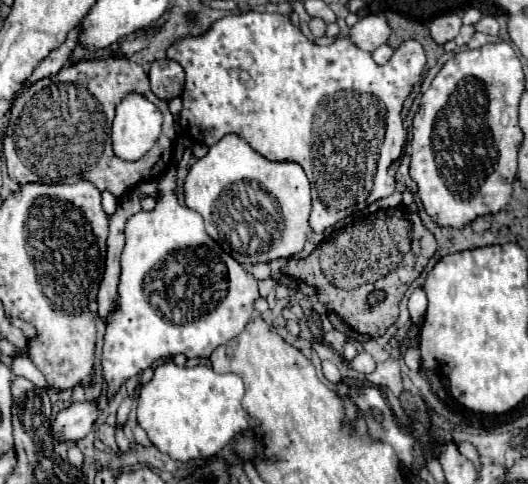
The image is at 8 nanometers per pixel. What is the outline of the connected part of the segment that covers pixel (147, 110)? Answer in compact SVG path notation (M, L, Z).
M135 91L127 93L123 101L117 105L115 119L113 119L113 129L111 129L113 153L123 161L139 161L159 139L161 125L163 125L163 115L155 103L151 103L141 93Z

